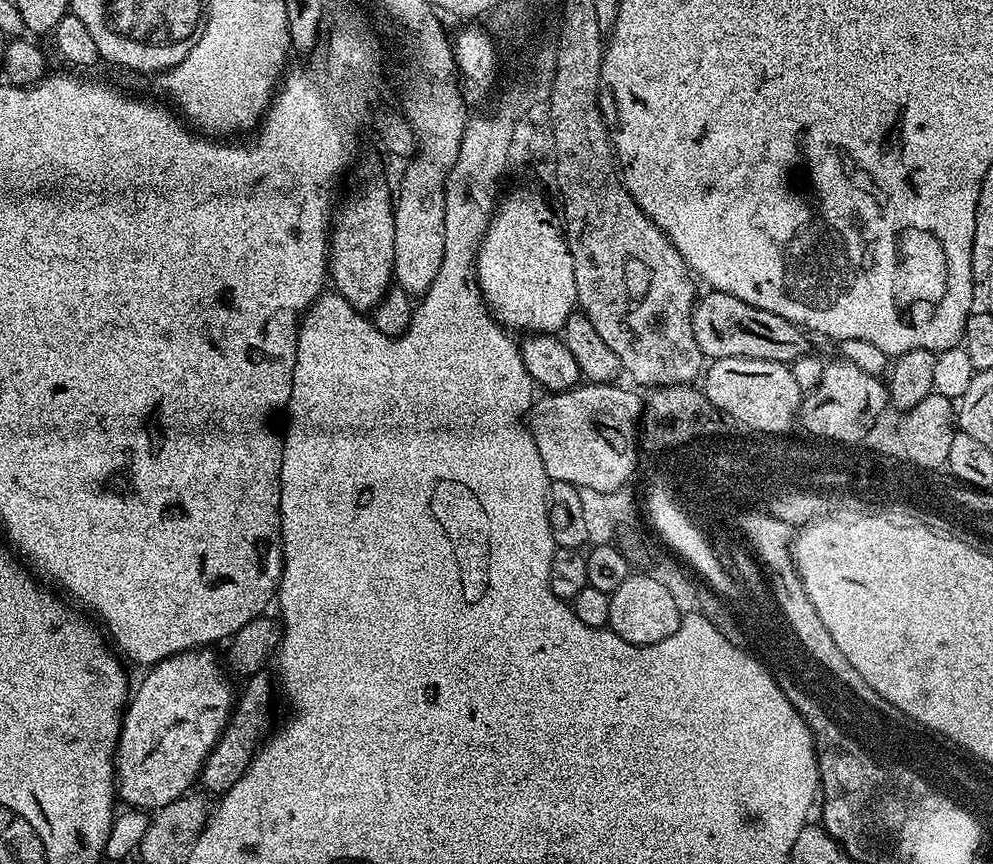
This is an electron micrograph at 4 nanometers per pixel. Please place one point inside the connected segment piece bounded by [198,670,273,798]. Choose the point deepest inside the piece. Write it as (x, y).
(240, 739)

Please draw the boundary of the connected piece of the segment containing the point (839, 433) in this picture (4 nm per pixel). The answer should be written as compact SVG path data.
M836 358L833 364L825 363L822 382L803 397L798 424L812 435L809 437L820 442L830 435L835 443L849 439L856 443L857 437L862 437L864 428L871 423L872 416L880 410L880 405L889 402L888 389L880 376L871 376L848 360Z

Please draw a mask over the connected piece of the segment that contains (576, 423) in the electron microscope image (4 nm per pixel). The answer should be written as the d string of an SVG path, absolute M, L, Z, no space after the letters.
M581 383L565 392L544 394L535 401L530 413L530 431L538 446L538 454L542 454L542 466L546 466L549 481L568 482L578 489L589 488L598 491L619 491L629 483L628 479L638 472L638 456L636 460L636 440L638 444L638 428L636 419L642 412L642 400L628 388L620 388L619 383L594 384Z

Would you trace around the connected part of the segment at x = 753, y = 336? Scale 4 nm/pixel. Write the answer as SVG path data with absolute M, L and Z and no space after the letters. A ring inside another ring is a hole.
M715 290L705 293L697 299L692 310L692 325L694 342L698 342L702 354L709 361L745 356L791 365L799 356L809 355L809 337L786 318L778 318L778 314L770 314L770 310L758 310L742 302L742 298L734 298L734 294Z

